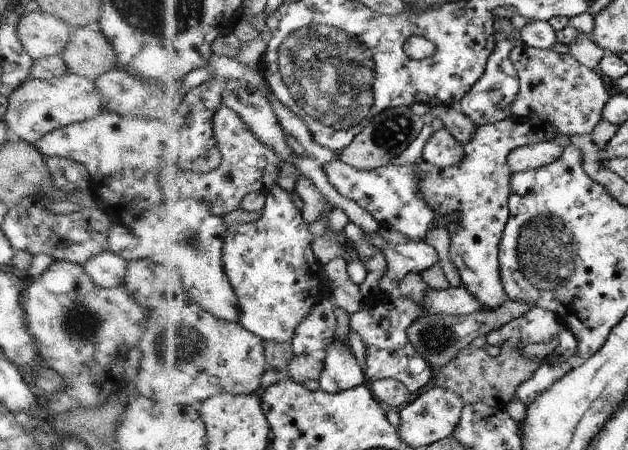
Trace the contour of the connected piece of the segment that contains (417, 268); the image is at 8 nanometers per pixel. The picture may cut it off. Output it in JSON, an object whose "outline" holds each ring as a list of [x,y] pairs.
{"outline":[[[380,232],[373,236],[373,242],[385,252],[389,260],[387,276],[397,282],[405,280],[411,272],[420,273],[439,262],[437,251],[428,243],[411,241],[404,244],[393,244],[387,242]]]}

